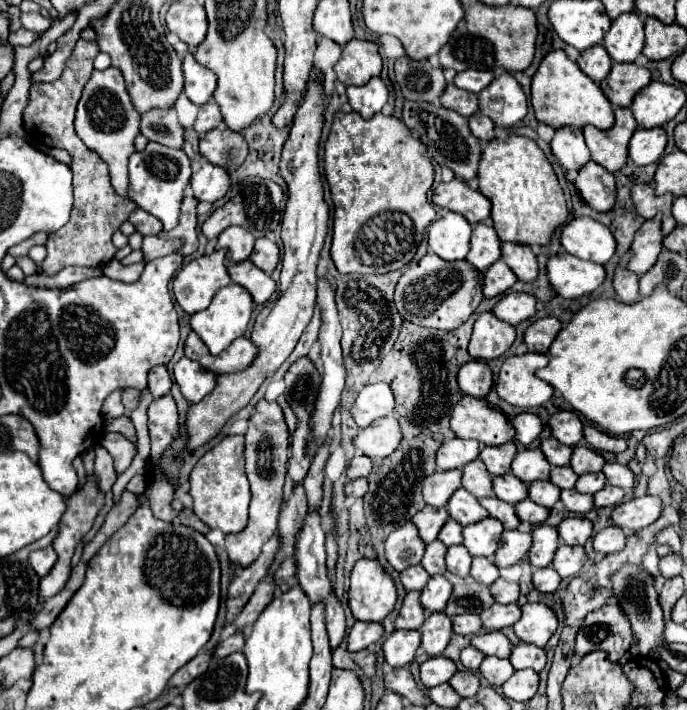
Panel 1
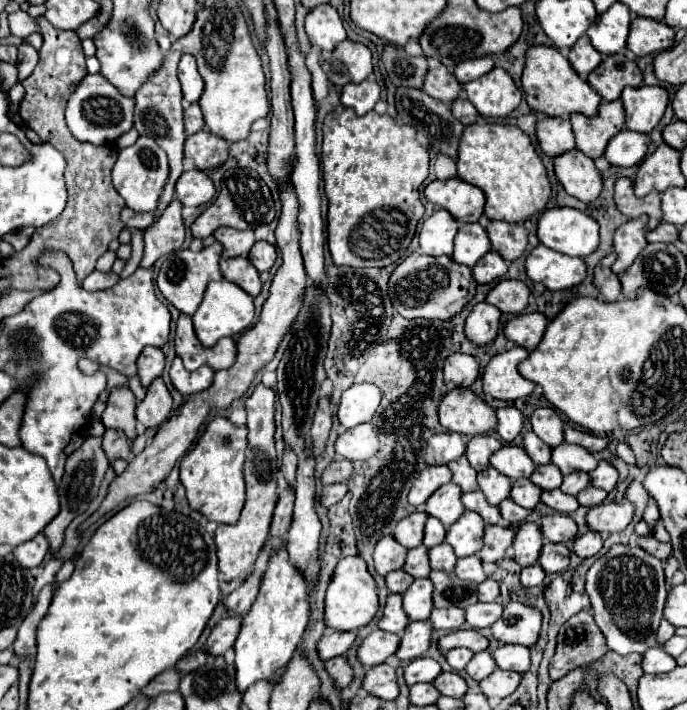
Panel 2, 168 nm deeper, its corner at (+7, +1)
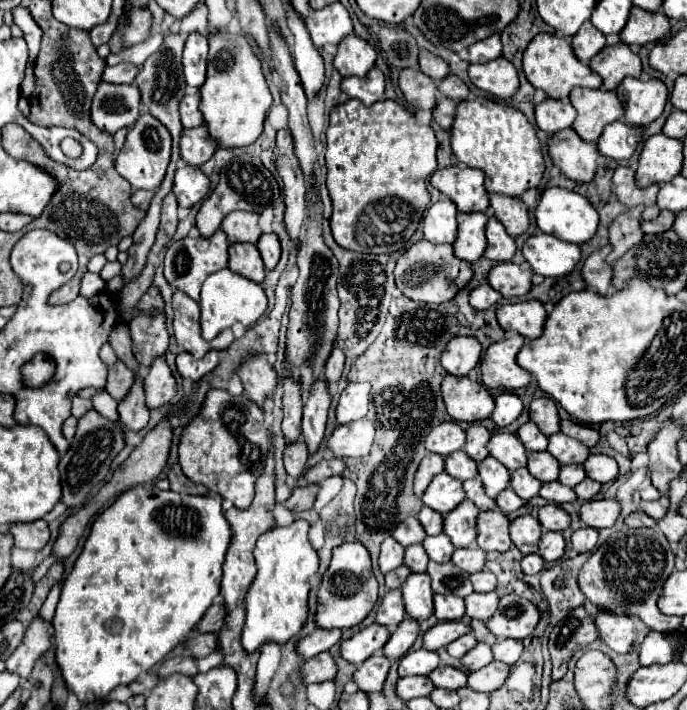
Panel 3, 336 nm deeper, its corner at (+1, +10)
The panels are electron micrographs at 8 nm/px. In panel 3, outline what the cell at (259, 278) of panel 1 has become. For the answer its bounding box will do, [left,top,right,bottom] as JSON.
[229,243,265,283]

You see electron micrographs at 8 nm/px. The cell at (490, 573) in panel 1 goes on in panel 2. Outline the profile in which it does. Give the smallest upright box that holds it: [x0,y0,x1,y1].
[455,556,487,584]

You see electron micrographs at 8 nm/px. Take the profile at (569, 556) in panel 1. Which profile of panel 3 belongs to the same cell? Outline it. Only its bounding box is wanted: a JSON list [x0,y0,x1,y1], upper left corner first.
[539,531,565,563]

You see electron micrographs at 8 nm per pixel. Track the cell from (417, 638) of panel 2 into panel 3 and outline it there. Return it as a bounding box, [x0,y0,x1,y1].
[383,617,419,661]

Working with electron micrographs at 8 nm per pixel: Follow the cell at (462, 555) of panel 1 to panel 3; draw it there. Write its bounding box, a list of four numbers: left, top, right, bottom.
[423,533,455,563]

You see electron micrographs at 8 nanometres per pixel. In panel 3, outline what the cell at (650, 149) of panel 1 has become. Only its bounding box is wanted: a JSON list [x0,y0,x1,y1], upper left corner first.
[597,121,641,159]

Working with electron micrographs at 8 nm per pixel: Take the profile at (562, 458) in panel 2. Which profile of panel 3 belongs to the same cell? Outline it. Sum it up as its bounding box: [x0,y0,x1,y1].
[547,433,589,463]

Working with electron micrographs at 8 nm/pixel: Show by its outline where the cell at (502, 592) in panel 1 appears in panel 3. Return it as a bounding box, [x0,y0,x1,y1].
[471,571,495,589]

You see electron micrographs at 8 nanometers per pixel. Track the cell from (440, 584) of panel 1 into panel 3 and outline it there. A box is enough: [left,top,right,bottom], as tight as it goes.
[401,573,433,621]

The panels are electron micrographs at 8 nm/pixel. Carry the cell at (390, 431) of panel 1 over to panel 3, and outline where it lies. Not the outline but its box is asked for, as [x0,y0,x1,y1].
[327,419,375,457]

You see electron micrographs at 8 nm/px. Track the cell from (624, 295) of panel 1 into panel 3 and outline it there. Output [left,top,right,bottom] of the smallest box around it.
[581,251,611,295]

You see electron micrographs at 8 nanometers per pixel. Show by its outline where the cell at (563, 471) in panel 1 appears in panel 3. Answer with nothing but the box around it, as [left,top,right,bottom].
[527,451,559,483]

